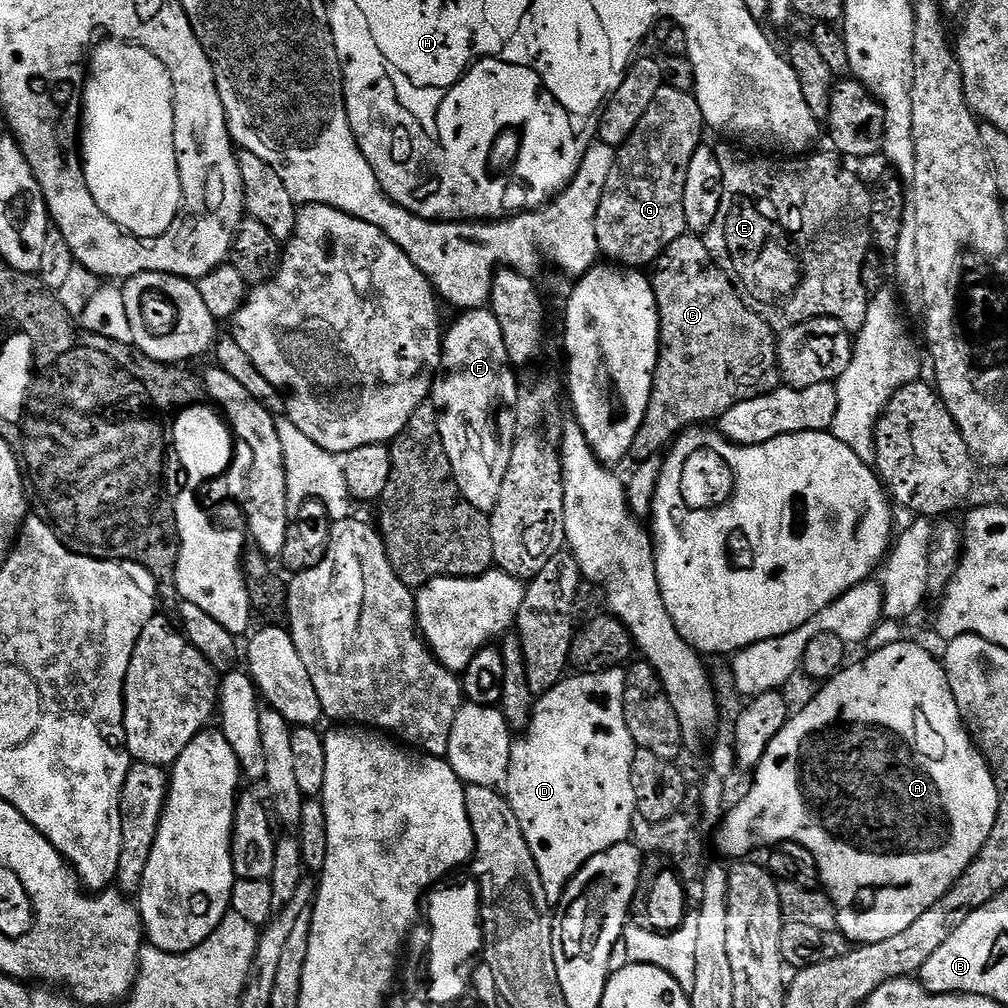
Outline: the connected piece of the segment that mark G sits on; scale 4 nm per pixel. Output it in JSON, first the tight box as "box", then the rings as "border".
{"box":[596,86,704,270],"border":[[[661,86],[654,102],[646,106],[642,122],[634,126],[634,134],[616,148],[616,161],[598,202],[596,237],[601,253],[612,259],[609,261],[637,270],[643,264],[655,265],[666,246],[688,232],[682,194],[690,158],[702,147],[704,132],[704,115],[695,95]]]}

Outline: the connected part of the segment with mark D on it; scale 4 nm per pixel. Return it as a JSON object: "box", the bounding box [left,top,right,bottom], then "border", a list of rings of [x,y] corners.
{"box":[502,667,638,906],"border":[[[616,667],[606,669],[604,672],[600,673],[586,673],[584,675],[581,674],[568,674],[565,675],[562,680],[560,680],[556,686],[554,686],[549,692],[541,695],[539,699],[533,703],[532,706],[532,718],[528,722],[528,727],[526,731],[523,733],[524,736],[521,738],[513,739],[512,742],[512,753],[510,754],[510,762],[508,763],[508,778],[504,781],[502,788],[506,793],[506,799],[508,801],[508,805],[512,807],[514,810],[514,818],[518,818],[518,826],[524,837],[526,838],[526,842],[530,846],[530,854],[534,854],[534,862],[536,863],[536,869],[538,870],[538,874],[541,875],[542,886],[545,888],[546,898],[548,899],[548,903],[552,906],[559,905],[560,899],[564,897],[564,888],[571,882],[576,876],[576,871],[587,862],[590,858],[594,858],[594,854],[602,854],[602,850],[610,850],[614,846],[618,846],[619,844],[625,843],[632,835],[632,822],[638,816],[636,810],[636,799],[634,798],[634,782],[632,781],[632,763],[634,762],[634,754],[636,753],[637,746],[632,741],[632,735],[630,734],[630,730],[626,726],[626,714],[624,713],[624,678],[626,672],[623,667]]]}

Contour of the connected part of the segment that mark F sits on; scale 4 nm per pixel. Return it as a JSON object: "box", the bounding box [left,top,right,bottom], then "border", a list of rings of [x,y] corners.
{"box":[430,307,520,514],"border":[[[482,307],[457,316],[442,336],[440,367],[432,381],[430,400],[440,407],[440,437],[446,458],[450,458],[452,479],[470,506],[488,514],[498,502],[502,478],[510,466],[516,414],[509,405],[520,390],[495,314]]]}

